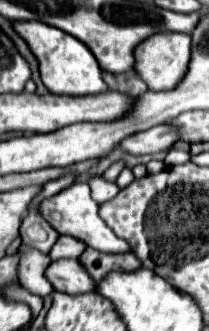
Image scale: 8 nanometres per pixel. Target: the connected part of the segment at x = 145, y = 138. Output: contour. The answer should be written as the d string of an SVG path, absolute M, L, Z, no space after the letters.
M163 124L151 130L127 136L121 142L121 148L123 152L129 152L129 154L157 154L157 152L167 152L175 142L177 142L175 128L169 128L169 124Z

